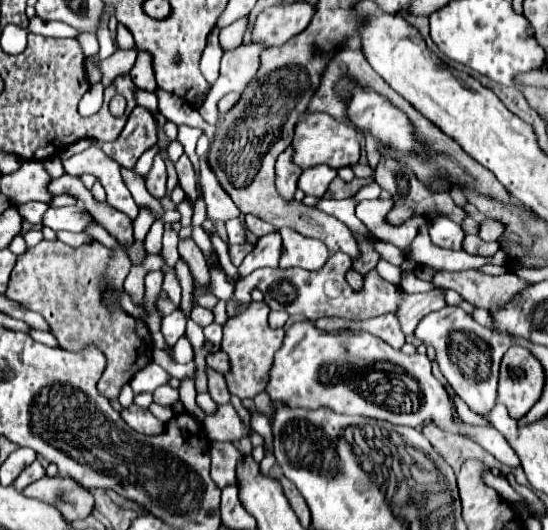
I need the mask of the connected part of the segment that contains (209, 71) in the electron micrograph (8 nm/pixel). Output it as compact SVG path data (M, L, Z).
M214 28L208 34L208 42L206 42L206 48L200 58L200 72L204 74L204 78L210 84L214 84L214 80L218 78L218 66L220 66L220 58L222 58L222 46L218 42L218 34L220 34L220 28Z

